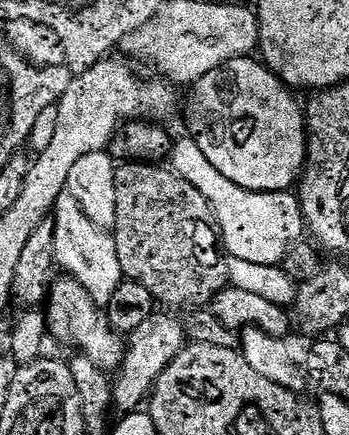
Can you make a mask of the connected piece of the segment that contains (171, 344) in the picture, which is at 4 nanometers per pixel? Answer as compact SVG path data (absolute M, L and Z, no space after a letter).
M155 312L146 318L129 335L124 359L116 374L118 378L111 385L113 405L122 412L135 411L141 405L139 403L147 399L159 375L165 372L179 350L185 347L186 341L186 332L179 317Z

